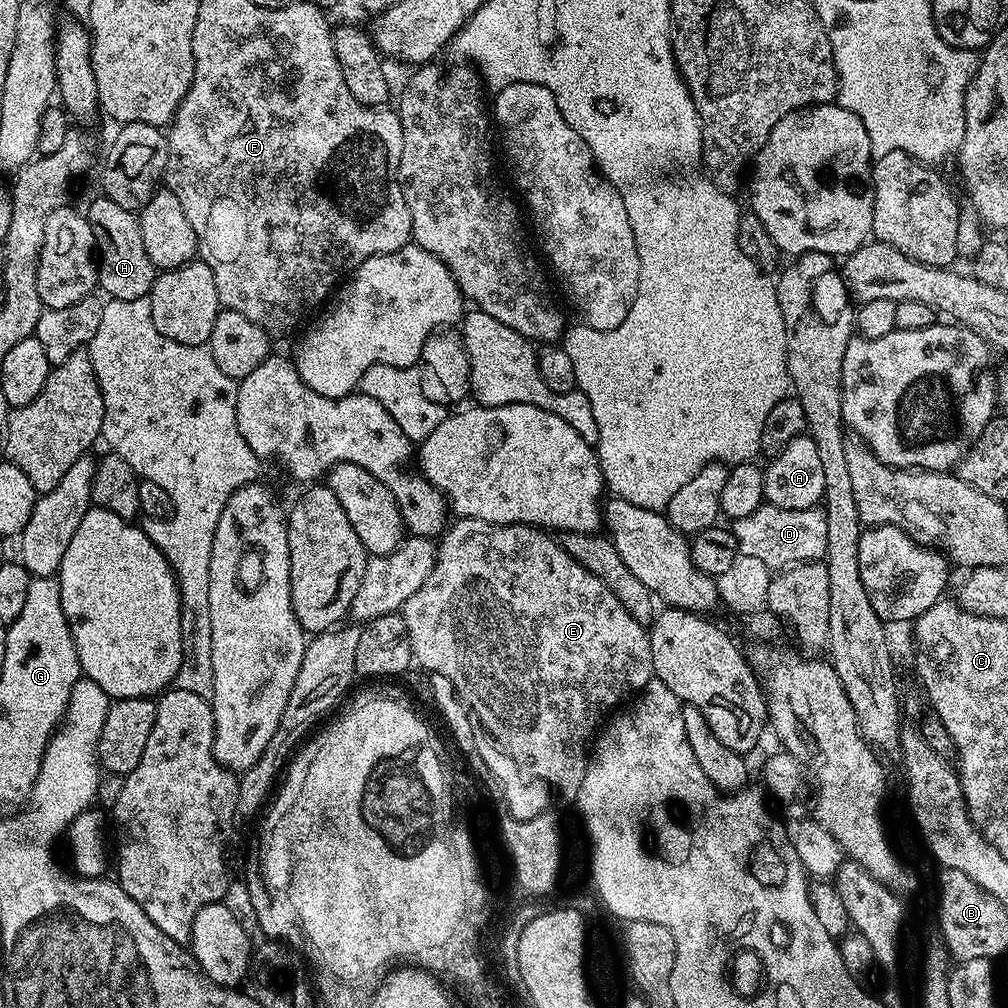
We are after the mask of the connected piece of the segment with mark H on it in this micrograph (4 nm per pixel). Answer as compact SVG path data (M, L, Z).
M97 194L89 202L86 215L96 239L99 291L104 291L105 297L113 300L133 300L148 296L158 272L152 267L150 254L146 254L139 215L130 210L122 210L118 202L110 202L110 198L103 194Z

